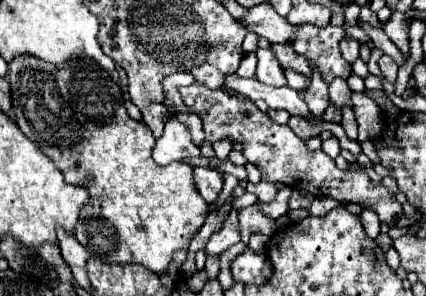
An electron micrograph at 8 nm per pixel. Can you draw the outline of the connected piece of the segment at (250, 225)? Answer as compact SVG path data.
M250 205L250 207L238 211L238 227L240 227L240 241L246 245L248 245L248 237L252 233L274 235L278 229L276 221L268 219L264 213L260 213L256 205Z

